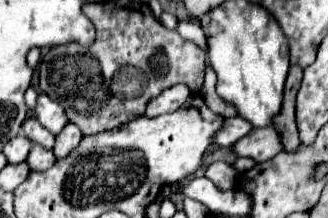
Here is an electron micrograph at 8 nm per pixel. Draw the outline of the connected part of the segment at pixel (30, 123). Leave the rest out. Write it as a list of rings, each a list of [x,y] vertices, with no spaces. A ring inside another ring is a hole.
[[[30,117],[30,119],[24,121],[22,133],[24,133],[32,143],[38,143],[38,145],[42,145],[42,147],[46,147],[46,149],[52,149],[52,147],[54,147],[54,135],[48,133],[34,117]]]

